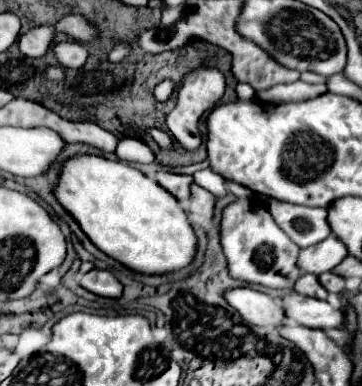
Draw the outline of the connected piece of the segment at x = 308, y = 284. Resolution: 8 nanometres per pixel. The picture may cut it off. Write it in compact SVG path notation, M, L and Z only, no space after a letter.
M303 274L297 280L295 292L303 294L303 296L313 296L313 298L319 298L319 300L327 298L327 290L319 284L319 276L311 276L311 274Z

